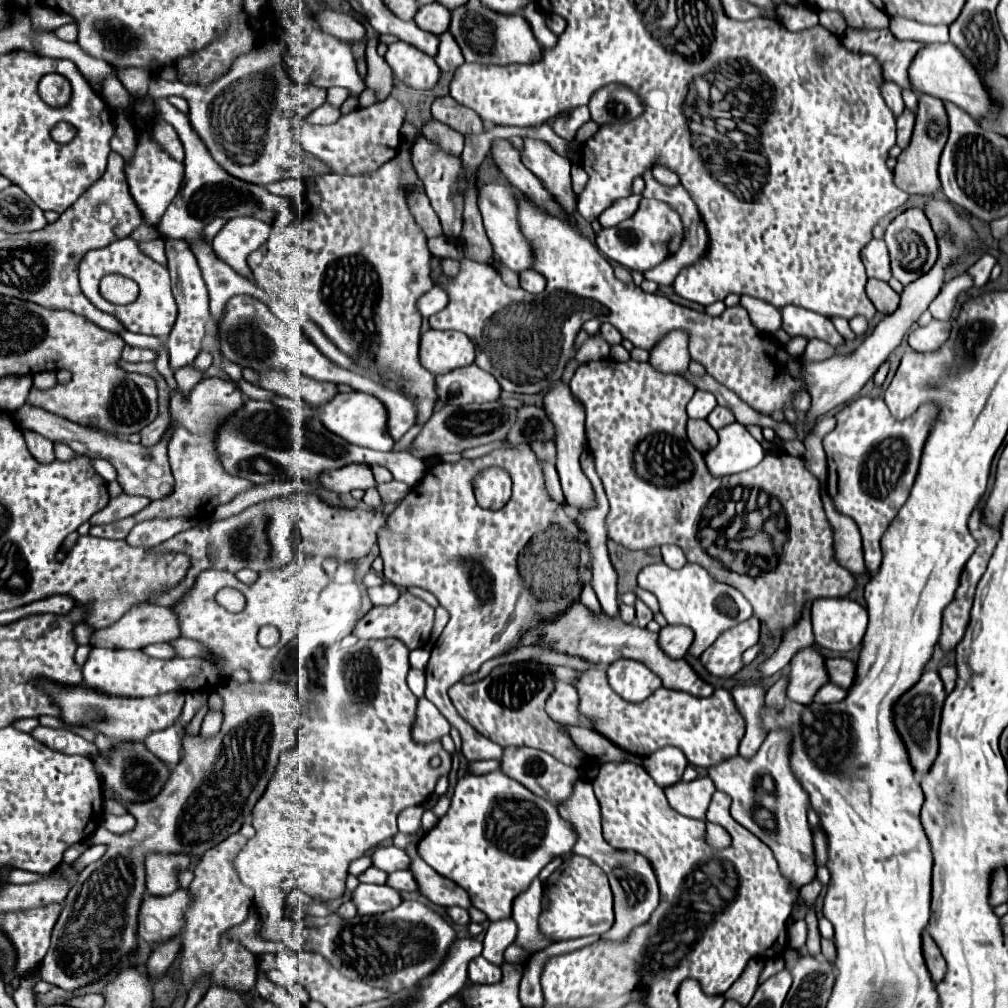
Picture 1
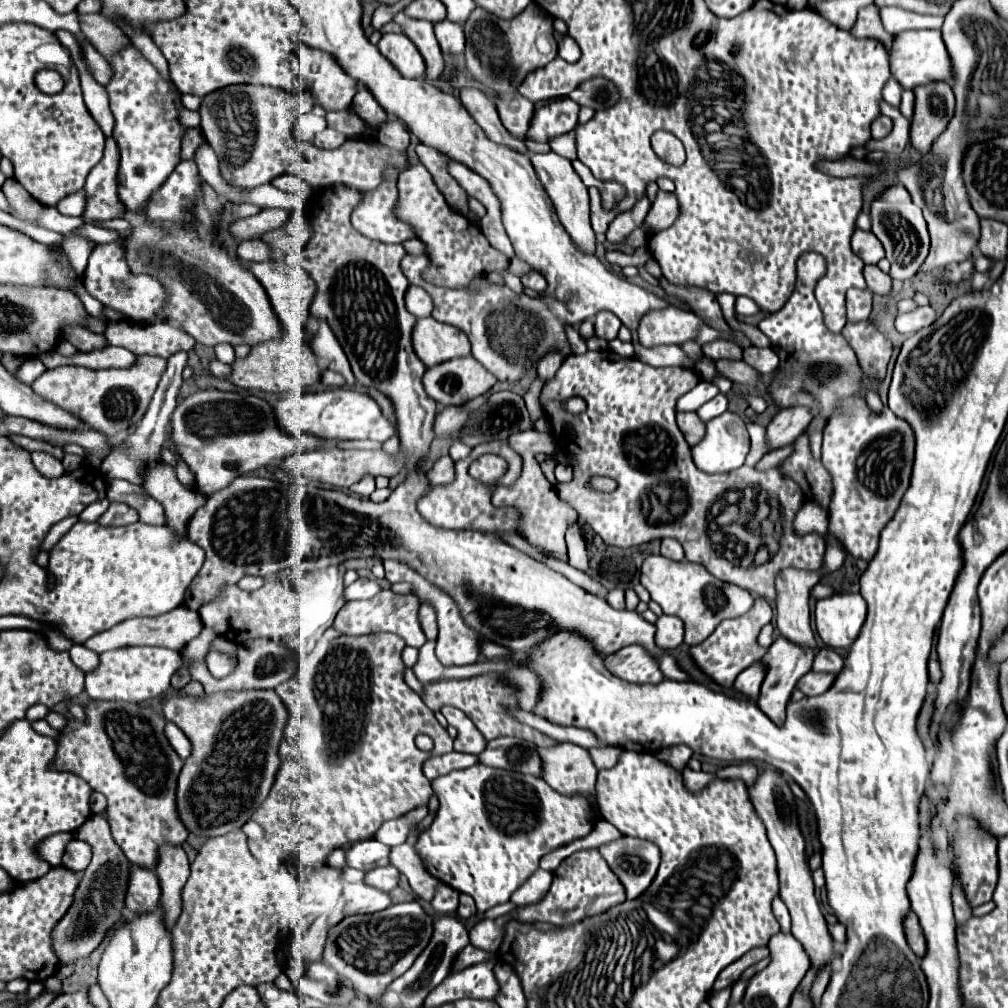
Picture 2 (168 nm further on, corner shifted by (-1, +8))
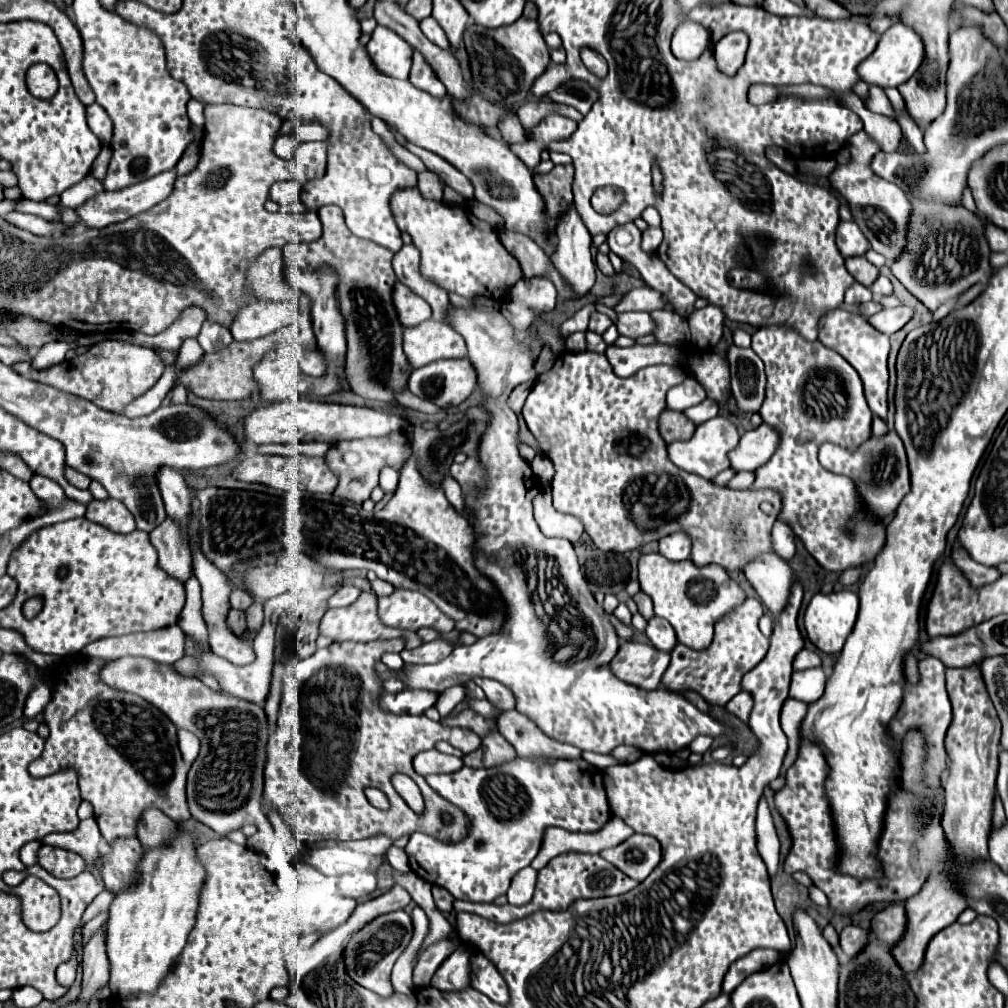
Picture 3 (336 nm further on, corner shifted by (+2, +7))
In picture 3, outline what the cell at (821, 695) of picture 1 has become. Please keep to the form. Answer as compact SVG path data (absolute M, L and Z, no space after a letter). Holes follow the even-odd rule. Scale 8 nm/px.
M821 667L807 669L807 671L795 671L791 689L789 689L789 697L805 701L805 703L817 701L823 695L825 679L827 679L827 675Z

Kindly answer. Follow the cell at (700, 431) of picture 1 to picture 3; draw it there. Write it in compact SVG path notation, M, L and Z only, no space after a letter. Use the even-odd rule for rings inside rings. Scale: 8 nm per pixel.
M665 409L659 419L659 429L661 429L661 437L667 443L673 443L673 441L685 441L685 439L693 437L695 423L689 421L685 417L685 413Z

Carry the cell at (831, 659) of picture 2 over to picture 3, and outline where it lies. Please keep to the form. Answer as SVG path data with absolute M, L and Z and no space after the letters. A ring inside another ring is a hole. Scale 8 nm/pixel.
M803 649L793 661L793 669L803 671L803 669L811 669L811 667L821 667L821 657L815 651Z

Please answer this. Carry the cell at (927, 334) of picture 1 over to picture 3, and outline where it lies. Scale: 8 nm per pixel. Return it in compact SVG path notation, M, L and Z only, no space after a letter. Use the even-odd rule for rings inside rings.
M895 307L895 309L883 309L875 315L869 317L869 323L875 325L875 329L879 329L881 333L885 335L891 335L891 333L897 333L899 329L903 329L911 319L913 319L915 311L911 307Z

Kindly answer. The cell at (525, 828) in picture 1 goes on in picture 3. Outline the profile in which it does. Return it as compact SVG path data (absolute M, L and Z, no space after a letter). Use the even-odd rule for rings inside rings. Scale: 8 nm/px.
M517 757L517 761L489 767L489 769L471 769L463 767L457 773L449 775L429 775L427 783L437 791L443 799L459 807L467 821L469 829L467 835L459 843L445 843L437 837L429 837L427 833L415 833L405 851L409 855L409 863L413 871L425 879L431 885L445 887L455 899L471 901L471 903L493 903L497 897L505 895L511 879L517 871L531 865L535 855L539 853L539 843L543 841L547 827L561 827L575 833L593 833L601 829L609 817L609 803L603 789L601 771L589 765L589 771L585 761L529 761Z

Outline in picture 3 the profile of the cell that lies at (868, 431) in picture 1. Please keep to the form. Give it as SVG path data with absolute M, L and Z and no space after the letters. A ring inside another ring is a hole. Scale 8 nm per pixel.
M887 431L887 435L883 437L871 435L855 451L843 449L833 443L823 443L819 449L819 463L831 473L849 477L857 487L857 493L861 497L861 511L849 519L849 531L861 521L887 521L895 513L899 501L911 489L905 447L895 431Z

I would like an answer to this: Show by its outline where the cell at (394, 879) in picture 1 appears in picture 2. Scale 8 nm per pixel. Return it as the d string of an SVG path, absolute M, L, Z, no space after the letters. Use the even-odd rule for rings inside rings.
M384 866L384 868L374 868L372 872L364 874L364 882L368 886L376 886L382 892L390 892L392 888L398 886L400 872L394 866Z

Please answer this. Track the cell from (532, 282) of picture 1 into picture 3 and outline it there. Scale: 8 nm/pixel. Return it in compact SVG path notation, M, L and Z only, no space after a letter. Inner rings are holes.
M531 277L515 283L507 303L501 305L501 309L509 307L509 315L505 315L507 321L517 331L525 331L537 313L553 311L555 301L557 291L553 283L545 277Z

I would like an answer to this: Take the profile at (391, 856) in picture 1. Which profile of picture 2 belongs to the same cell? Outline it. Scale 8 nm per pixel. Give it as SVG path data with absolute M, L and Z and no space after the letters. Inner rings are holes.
M362 840L346 848L346 866L366 872L390 864L388 854L390 854L390 846L376 840Z

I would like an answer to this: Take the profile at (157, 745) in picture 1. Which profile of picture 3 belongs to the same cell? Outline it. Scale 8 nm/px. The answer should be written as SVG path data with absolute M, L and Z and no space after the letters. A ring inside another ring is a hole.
M179 729L177 731L177 745L179 745L179 751L183 755L183 761L187 765L191 765L199 753L199 741L193 733L185 731L185 729Z

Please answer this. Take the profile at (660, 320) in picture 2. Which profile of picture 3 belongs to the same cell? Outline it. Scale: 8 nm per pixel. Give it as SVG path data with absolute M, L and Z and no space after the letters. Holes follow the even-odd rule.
M631 311L631 313L621 313L619 321L617 321L617 329L621 335L627 337L645 337L645 335L653 335L655 331L655 321L651 317L651 313L647 311Z

